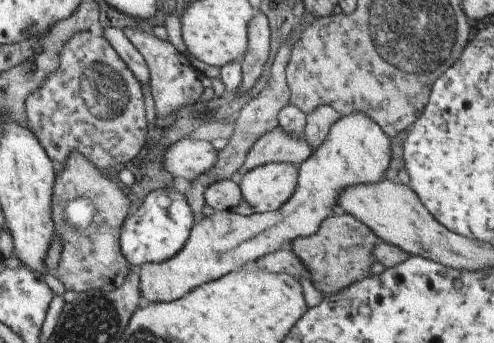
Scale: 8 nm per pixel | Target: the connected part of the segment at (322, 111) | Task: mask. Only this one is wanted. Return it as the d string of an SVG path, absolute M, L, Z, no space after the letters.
M330 105L318 106L318 110L312 110L312 114L306 115L306 130L303 135L312 152L324 144L330 126L340 118L342 115Z

